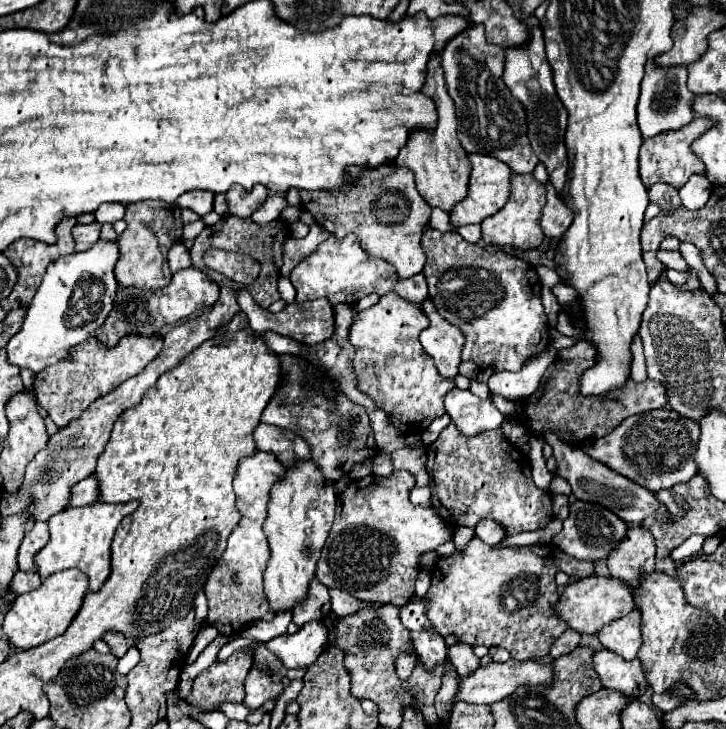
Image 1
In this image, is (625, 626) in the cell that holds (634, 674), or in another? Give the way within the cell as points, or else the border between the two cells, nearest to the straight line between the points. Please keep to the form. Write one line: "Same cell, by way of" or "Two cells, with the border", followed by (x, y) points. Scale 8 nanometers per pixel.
Two cells, with the border (603, 648), (609, 649), (611, 652), (617, 653), (619, 656), (625, 657), (628, 661), (637, 658)

